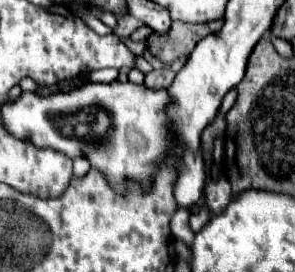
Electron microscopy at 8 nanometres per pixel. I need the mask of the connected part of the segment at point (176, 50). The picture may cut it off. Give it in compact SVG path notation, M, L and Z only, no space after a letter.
M217 19L217 21L209 21L209 23L173 21L165 33L153 31L145 39L145 49L169 65L175 59L189 55L203 37L219 31L219 27L223 27L223 23L225 23L225 19Z

